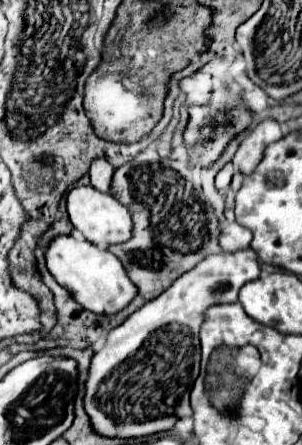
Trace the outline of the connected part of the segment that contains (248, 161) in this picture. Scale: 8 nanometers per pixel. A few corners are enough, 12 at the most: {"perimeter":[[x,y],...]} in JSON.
{"perimeter":[[272,118],[256,124],[240,142],[234,166],[250,174],[270,142],[284,134]]}

